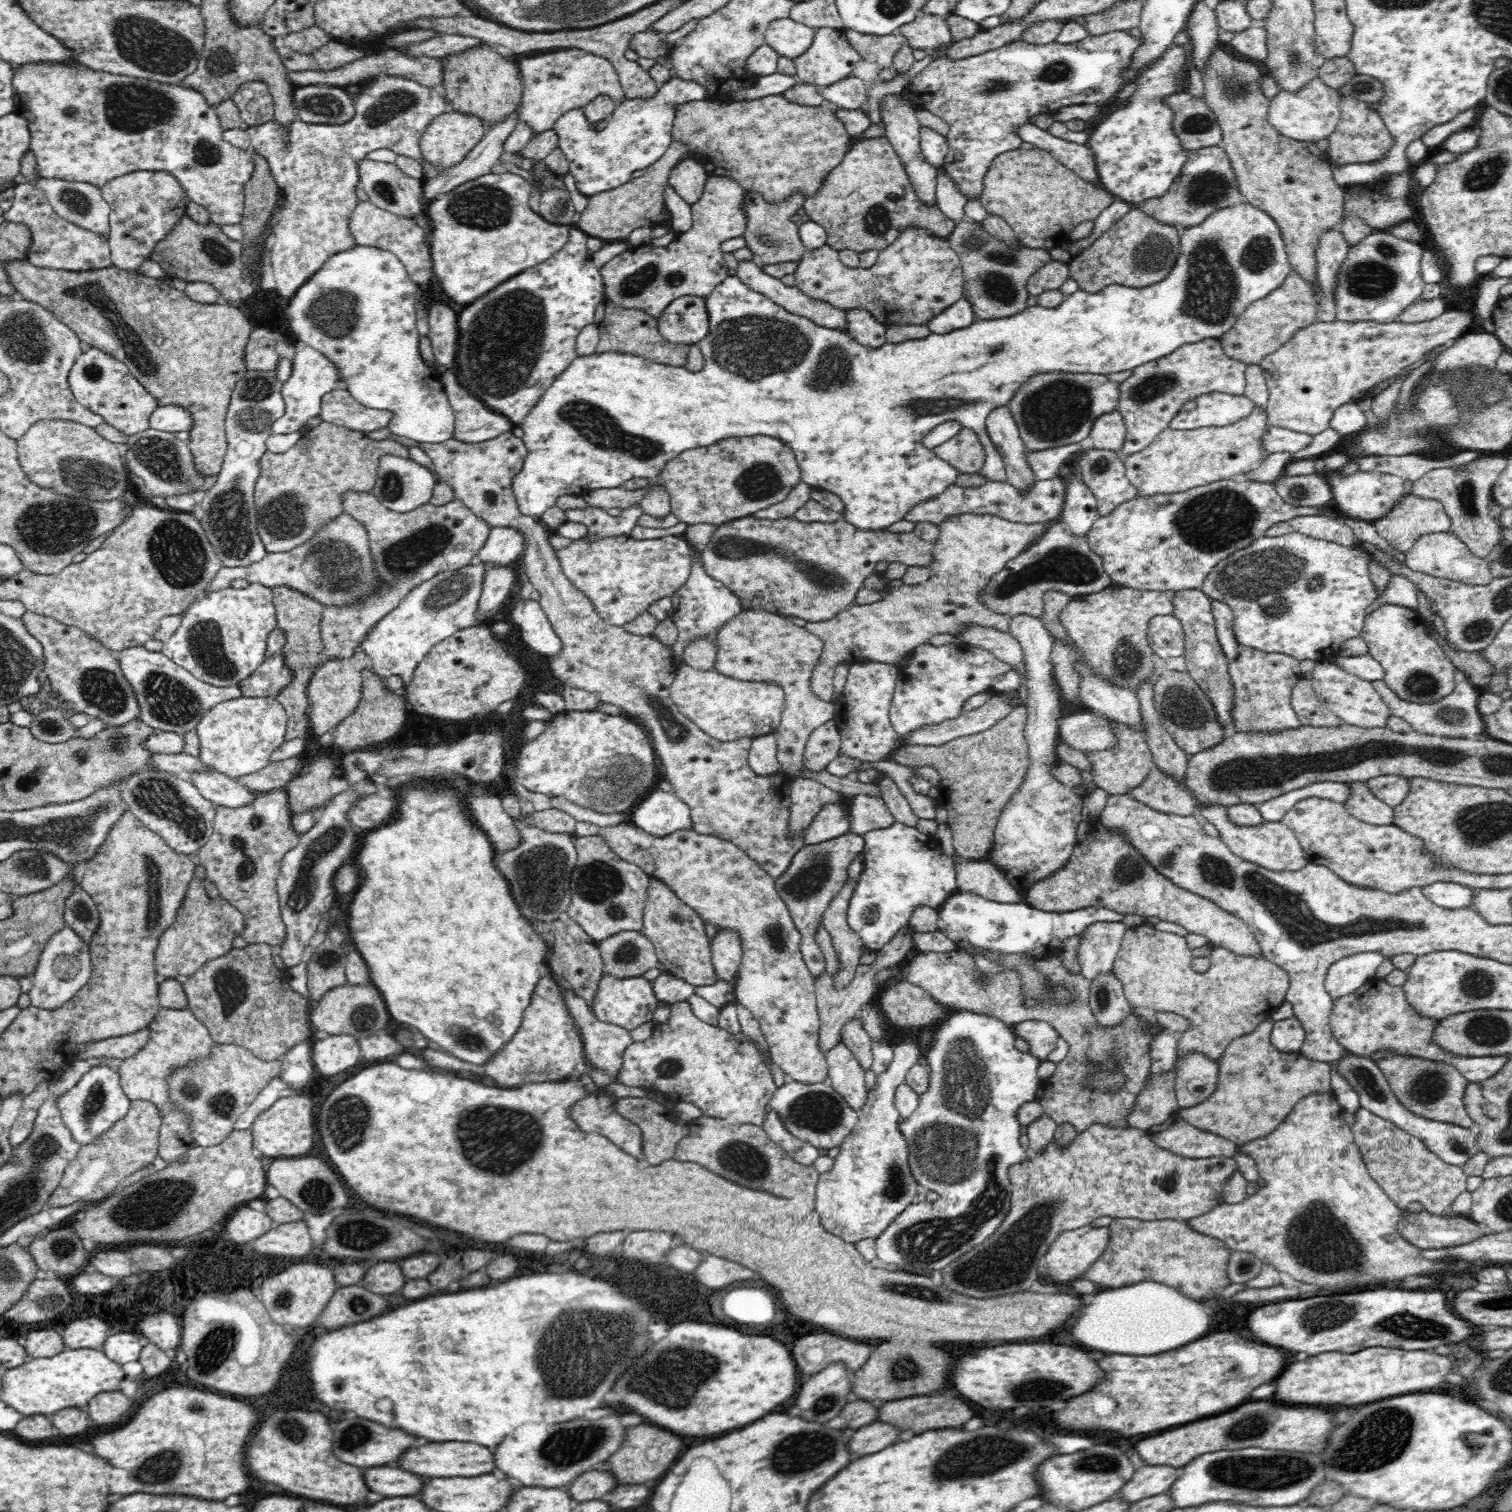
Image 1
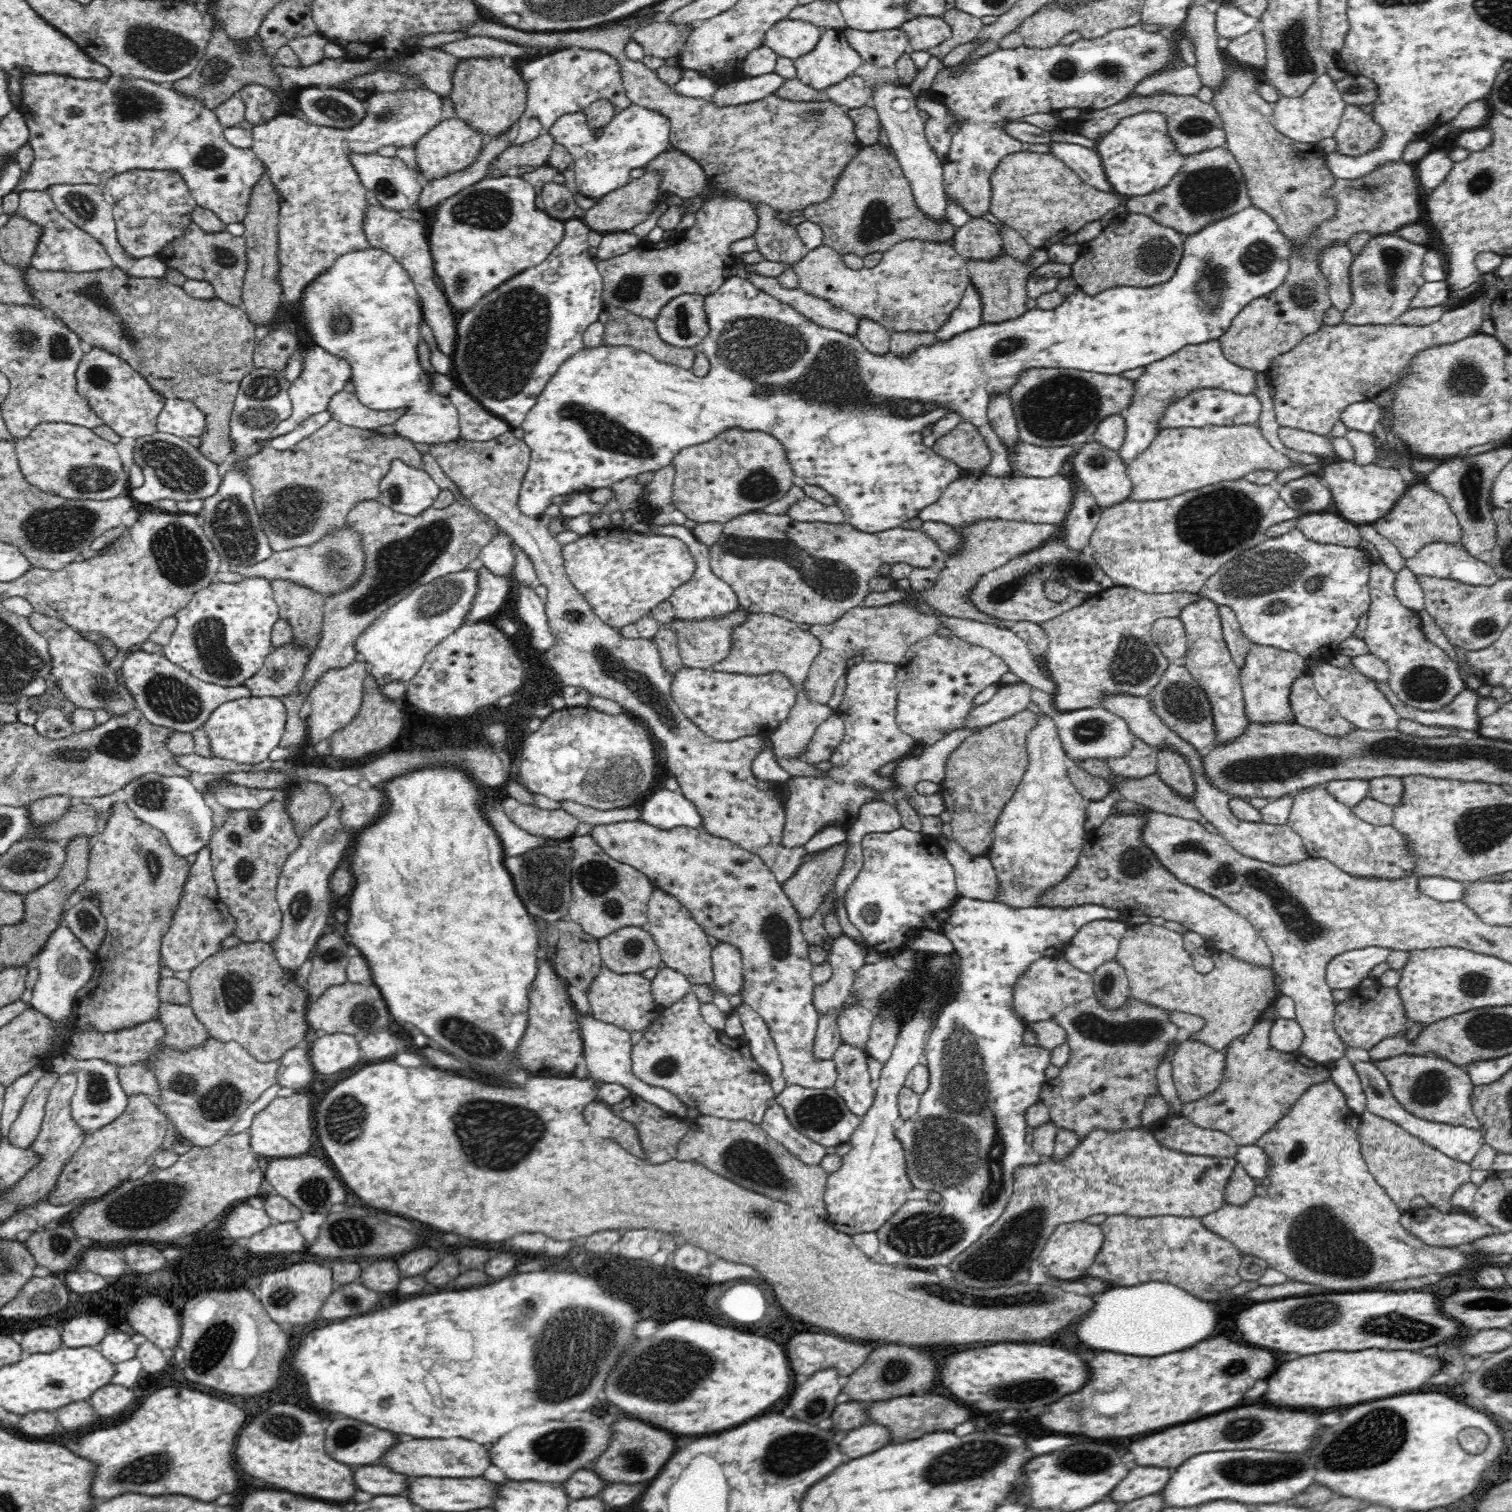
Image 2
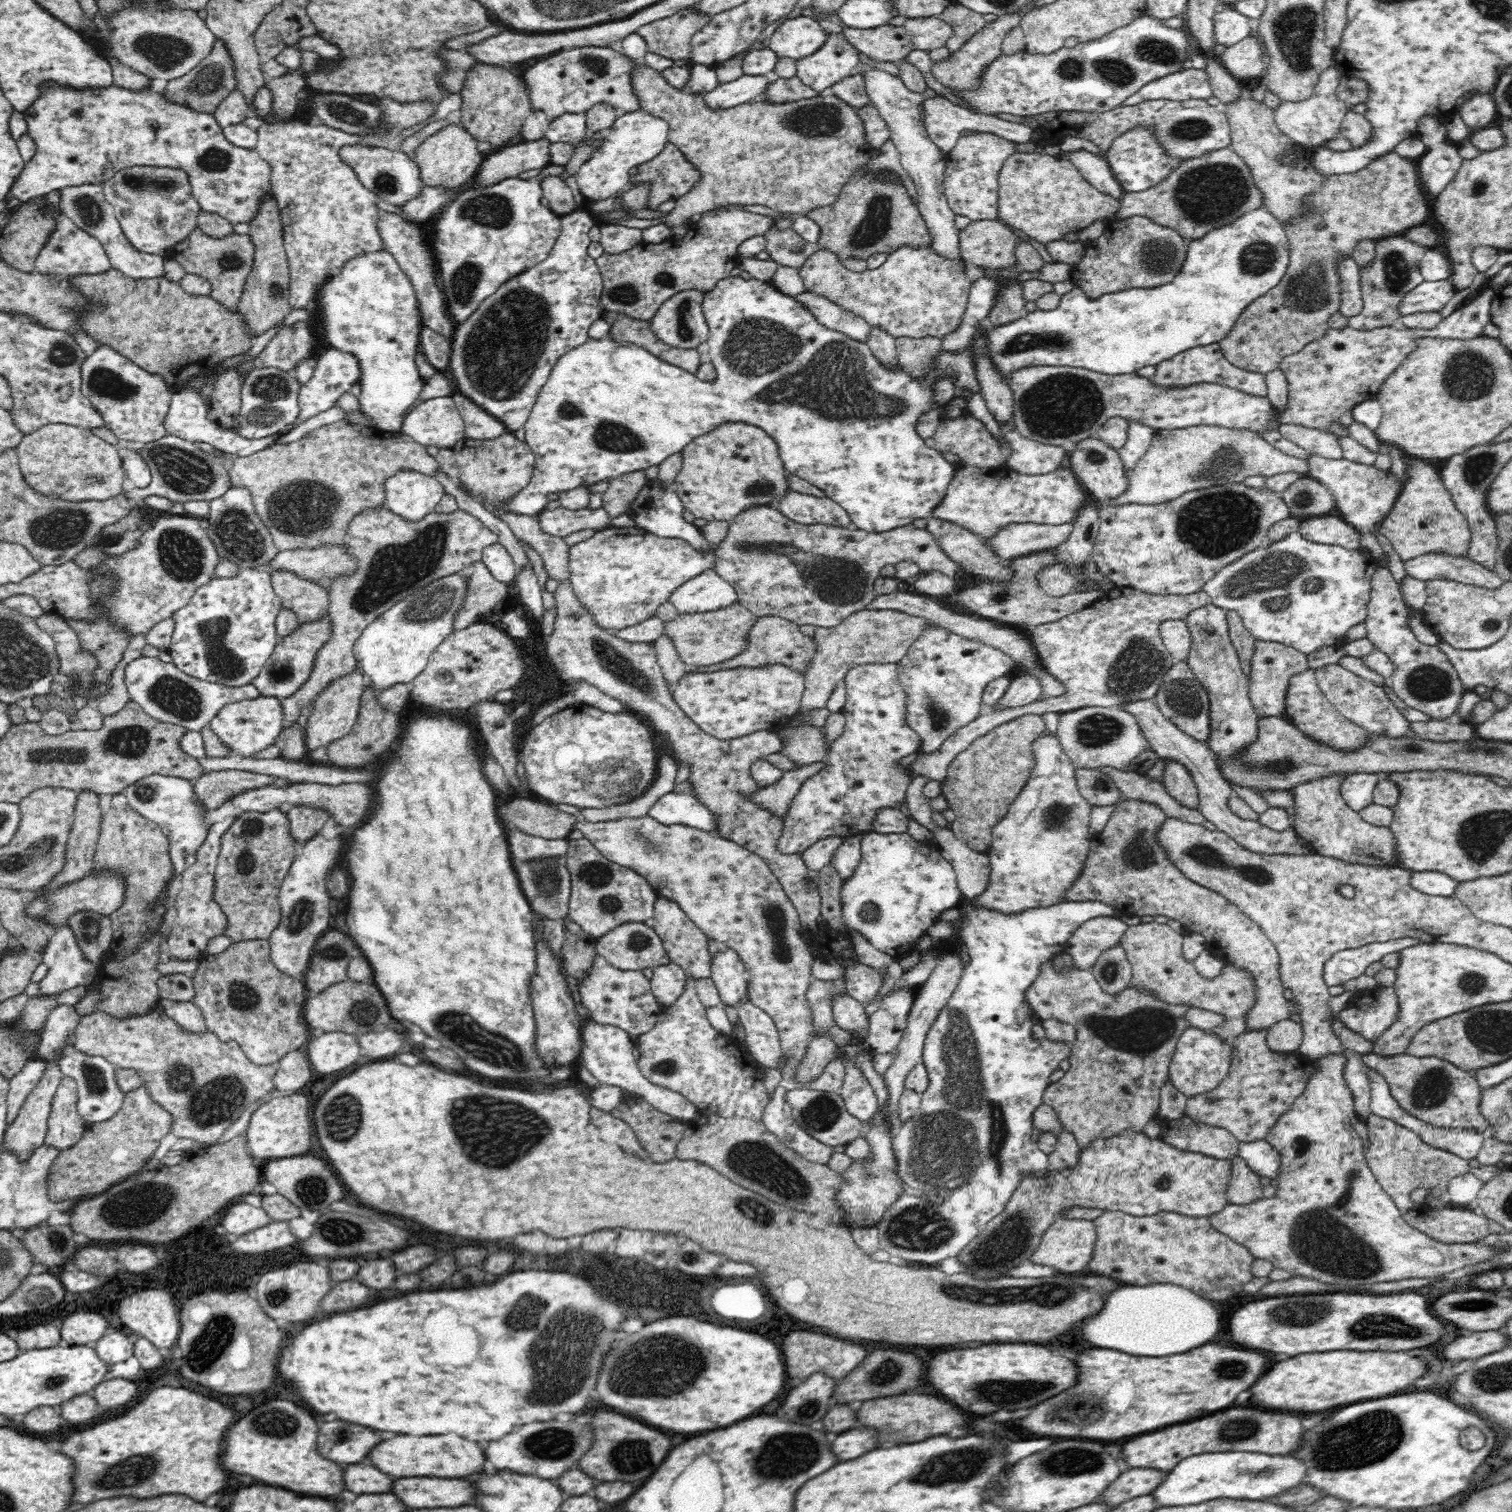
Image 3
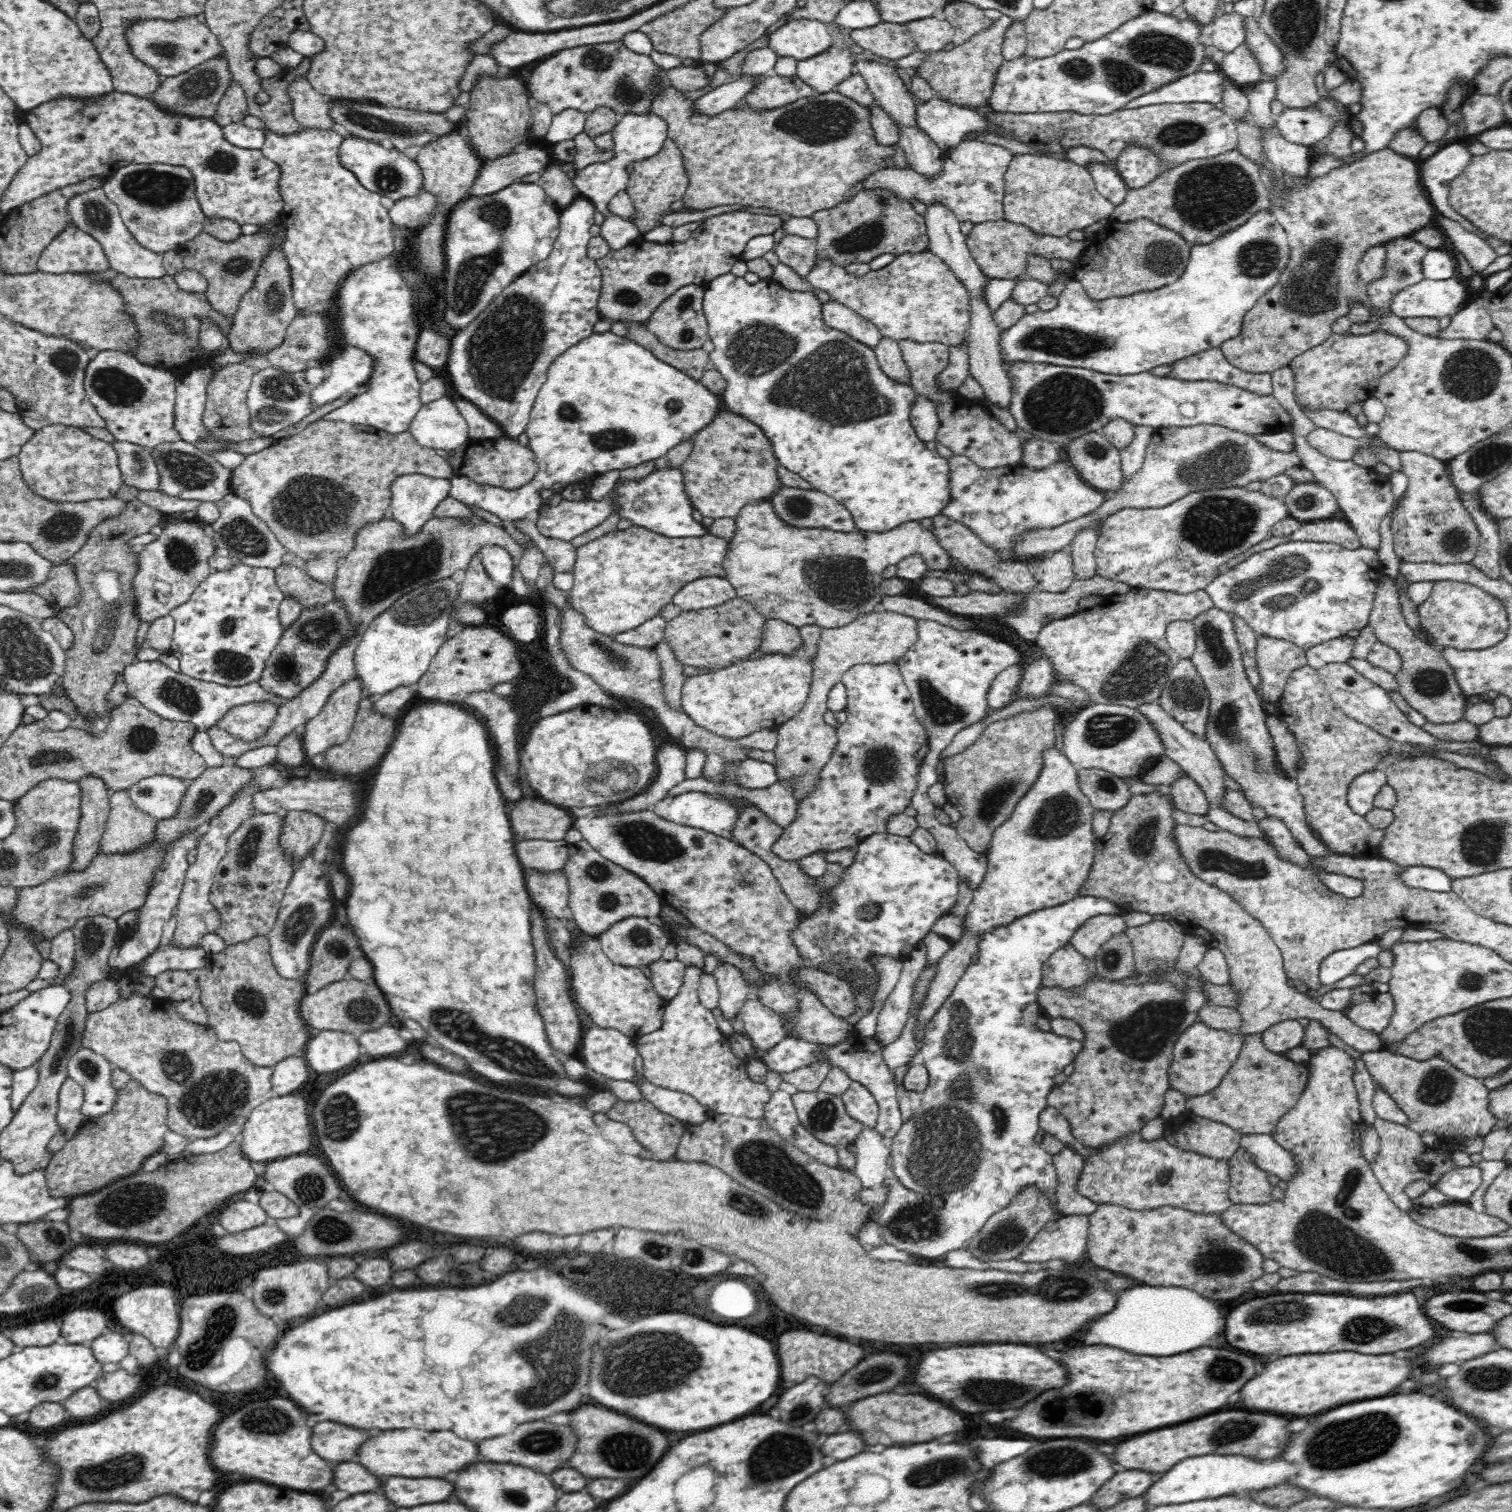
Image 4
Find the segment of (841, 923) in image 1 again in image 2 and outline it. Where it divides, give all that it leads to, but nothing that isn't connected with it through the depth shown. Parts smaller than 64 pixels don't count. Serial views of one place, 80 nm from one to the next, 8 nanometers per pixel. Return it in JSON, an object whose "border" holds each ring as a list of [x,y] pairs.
{"border":[[[845,934],[833,940],[827,959],[834,969],[833,975],[827,982],[814,986],[812,1003],[818,1018],[851,1000],[854,974],[865,964],[866,956],[865,950]]]}

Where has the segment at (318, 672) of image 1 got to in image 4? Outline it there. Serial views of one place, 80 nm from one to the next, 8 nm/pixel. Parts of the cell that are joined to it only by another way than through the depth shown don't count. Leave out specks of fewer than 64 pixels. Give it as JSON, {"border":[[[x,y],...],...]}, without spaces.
{"border":[[[359,678],[345,682],[331,694],[321,711],[311,718],[301,730],[302,749],[304,749],[305,756],[312,758],[316,754],[324,754],[331,746],[348,740],[349,734],[354,729],[356,714],[360,709],[359,703],[363,697],[362,681]]]}

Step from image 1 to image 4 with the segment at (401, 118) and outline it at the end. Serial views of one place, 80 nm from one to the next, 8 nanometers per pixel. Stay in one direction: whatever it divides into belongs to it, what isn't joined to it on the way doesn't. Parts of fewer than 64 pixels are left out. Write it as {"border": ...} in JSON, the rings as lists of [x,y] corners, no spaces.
{"border":[[[243,122],[223,126],[222,132],[230,144],[241,149],[262,149],[268,160],[282,166],[279,189],[284,208],[280,221],[287,228],[282,250],[290,269],[293,299],[300,311],[322,300],[336,297],[341,282],[354,269],[394,256],[394,225],[389,210],[382,205],[381,194],[364,188],[352,171],[341,166],[339,148],[343,138],[340,134],[328,130],[304,129],[293,135],[279,135],[265,128],[250,128]]]}

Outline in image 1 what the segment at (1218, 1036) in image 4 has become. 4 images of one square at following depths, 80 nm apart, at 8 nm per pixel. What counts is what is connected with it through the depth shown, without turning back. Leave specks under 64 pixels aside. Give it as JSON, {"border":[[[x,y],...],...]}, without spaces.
{"border":[[[1199,1050],[1178,1054],[1174,1090],[1180,1108],[1204,1102],[1216,1090],[1219,1072],[1219,1060]]]}

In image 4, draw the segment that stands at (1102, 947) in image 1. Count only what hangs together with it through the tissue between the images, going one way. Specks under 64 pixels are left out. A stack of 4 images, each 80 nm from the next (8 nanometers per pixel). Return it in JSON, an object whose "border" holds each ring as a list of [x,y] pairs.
{"border":[[[1098,914],[1084,922],[1069,942],[1084,957],[1095,959],[1101,947],[1127,927],[1122,914]]]}

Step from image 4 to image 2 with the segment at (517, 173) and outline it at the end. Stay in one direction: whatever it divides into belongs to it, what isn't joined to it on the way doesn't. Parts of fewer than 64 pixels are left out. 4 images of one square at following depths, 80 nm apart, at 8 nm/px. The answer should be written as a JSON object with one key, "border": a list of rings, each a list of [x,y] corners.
{"border":[[[545,132],[530,142],[511,144],[488,164],[488,177],[508,175],[511,168],[544,166],[554,143],[552,135]]]}

